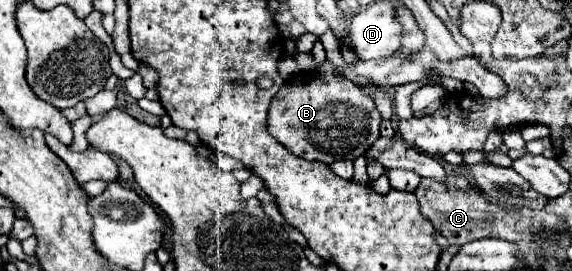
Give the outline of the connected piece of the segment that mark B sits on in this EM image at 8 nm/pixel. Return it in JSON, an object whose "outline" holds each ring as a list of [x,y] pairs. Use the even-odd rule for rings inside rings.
{"outline":[[[326,61],[314,71],[300,73],[296,81],[286,81],[274,95],[268,115],[268,131],[288,151],[320,163],[334,159],[358,159],[380,137],[380,111],[360,87],[338,79],[334,65]]]}

